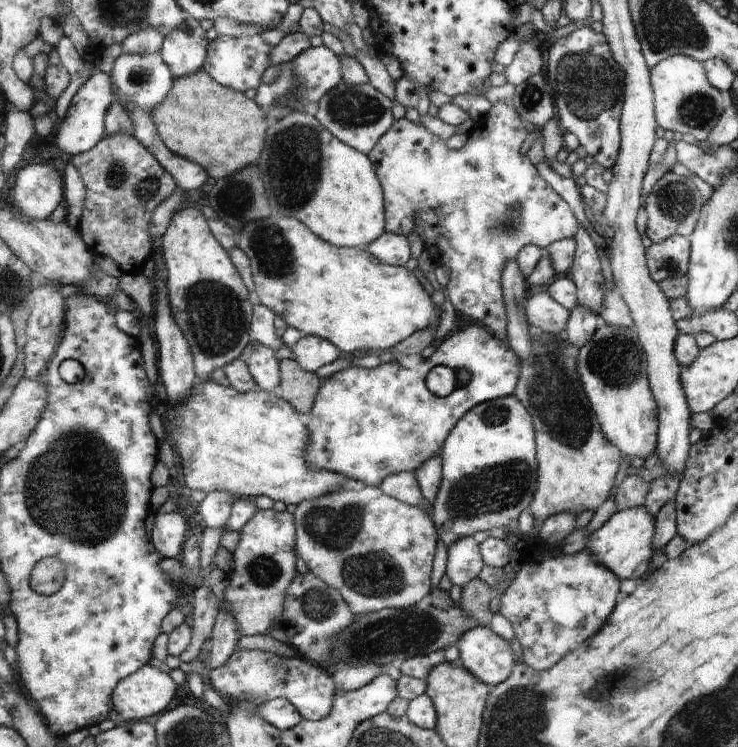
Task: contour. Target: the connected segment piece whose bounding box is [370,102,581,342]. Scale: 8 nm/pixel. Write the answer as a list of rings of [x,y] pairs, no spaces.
[[[496,102],[468,135],[466,144],[454,150],[421,123],[410,122],[404,117],[394,122],[394,130],[390,130],[390,134],[377,143],[378,150],[370,153],[370,158],[374,158],[374,166],[378,166],[378,174],[382,174],[381,186],[384,188],[386,203],[385,232],[407,236],[412,232],[414,224],[414,230],[421,232],[425,242],[428,206],[426,249],[435,264],[450,268],[451,278],[445,287],[448,299],[455,311],[480,322],[502,342],[508,338],[508,312],[505,310],[504,288],[501,286],[506,262],[515,260],[527,245],[532,244],[545,250],[554,242],[576,237],[581,230],[572,208],[552,190],[550,184],[544,182],[536,166],[520,152],[526,138],[526,128],[518,118],[512,106]]]

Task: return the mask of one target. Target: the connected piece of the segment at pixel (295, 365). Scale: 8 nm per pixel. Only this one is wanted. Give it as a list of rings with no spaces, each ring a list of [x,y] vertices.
[[[281,360],[280,366],[281,385],[277,393],[292,403],[303,418],[307,418],[313,411],[317,394],[321,391],[320,376],[305,371],[296,360]]]

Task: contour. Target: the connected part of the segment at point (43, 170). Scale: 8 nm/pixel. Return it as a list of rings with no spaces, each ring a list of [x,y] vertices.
[[[26,164],[18,172],[11,207],[32,220],[46,220],[62,202],[62,174],[50,164]]]

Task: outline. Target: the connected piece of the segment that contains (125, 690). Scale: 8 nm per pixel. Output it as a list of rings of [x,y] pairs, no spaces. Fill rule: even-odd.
[[[149,664],[131,677],[120,680],[114,688],[112,700],[114,700],[114,709],[118,715],[122,716],[126,722],[136,722],[164,712],[174,694],[176,694],[176,688],[174,688],[172,678]]]

